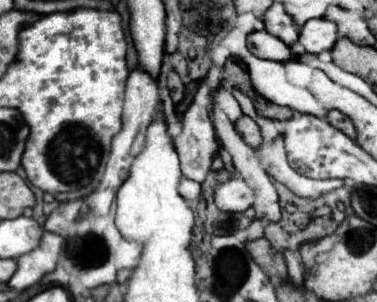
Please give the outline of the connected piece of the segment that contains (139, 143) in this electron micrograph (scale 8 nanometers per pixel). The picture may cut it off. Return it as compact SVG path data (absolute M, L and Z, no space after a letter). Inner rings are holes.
M135 67L129 77L127 77L127 89L125 89L125 99L123 99L123 129L113 137L111 143L111 157L107 161L107 169L105 175L99 183L99 187L91 193L91 211L95 215L107 215L119 185L123 185L123 181L127 181L127 173L131 169L131 163L135 161L135 157L141 153L143 145L145 145L145 135L147 135L147 127L151 125L151 121L157 117L157 109L159 109L159 95L157 95L157 81L153 79L153 75L149 75L147 71L143 71L141 67Z

